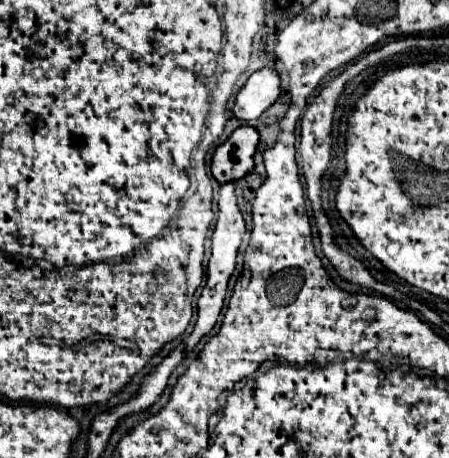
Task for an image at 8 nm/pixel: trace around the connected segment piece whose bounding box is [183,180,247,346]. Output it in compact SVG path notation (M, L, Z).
M225 182L221 186L221 192L219 192L219 216L217 216L217 224L215 224L215 232L213 232L213 254L209 258L209 264L207 264L207 284L203 286L203 292L199 296L199 302L197 302L197 324L193 328L193 332L189 334L189 338L183 342L185 346L193 346L199 342L199 338L203 334L209 334L213 324L217 322L217 316L223 308L223 300L225 300L225 292L227 292L227 282L235 270L235 260L237 260L237 252L239 252L239 246L243 242L243 236L247 232L247 226L245 226L245 220L239 212L239 206L237 206L237 196L235 196L235 182Z

